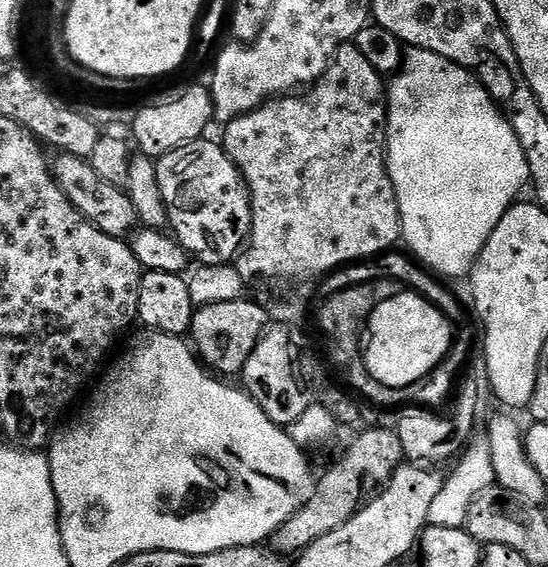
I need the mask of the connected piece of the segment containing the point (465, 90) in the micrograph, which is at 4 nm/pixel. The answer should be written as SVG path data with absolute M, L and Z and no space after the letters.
M417 47L405 50L399 70L391 76L386 90L388 93L388 176L392 178L392 184L398 197L403 242L405 244L408 242L409 249L407 248L407 250L429 272L435 273L437 276L445 275L445 277L440 276L445 280L456 279L459 275L467 276L482 253L490 233L494 233L498 221L502 221L502 217L512 208L513 203L521 198L520 190L524 186L526 188L529 186L528 166L526 157L522 153L522 145L518 145L518 137L514 133L514 129L505 119L504 112L492 100L492 95L482 86L479 77L468 67L458 65L454 61L446 61L446 57L438 57L438 53Z

